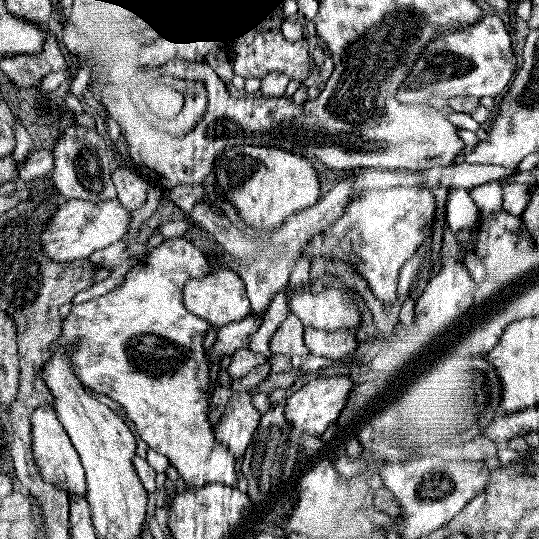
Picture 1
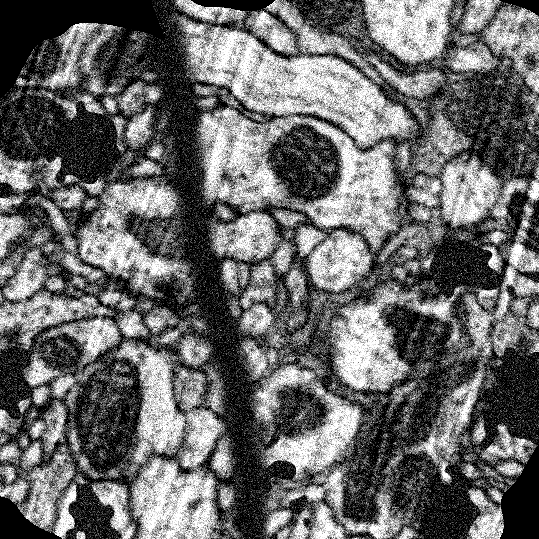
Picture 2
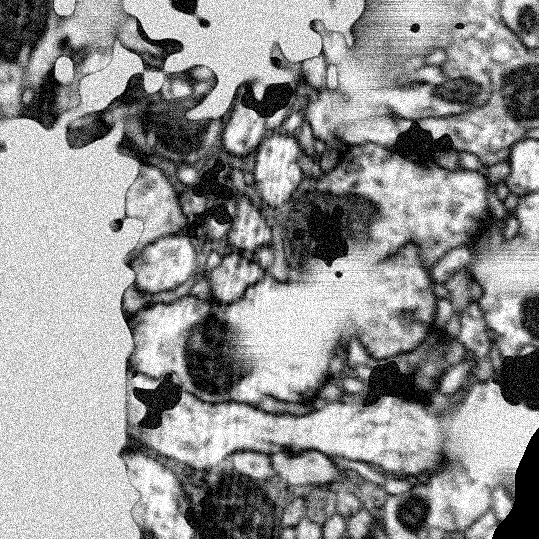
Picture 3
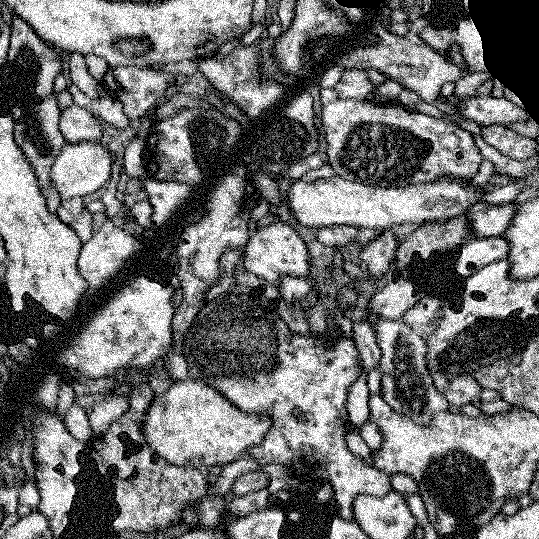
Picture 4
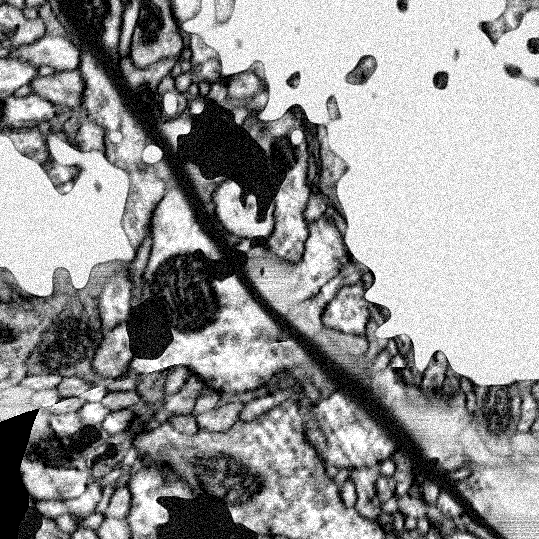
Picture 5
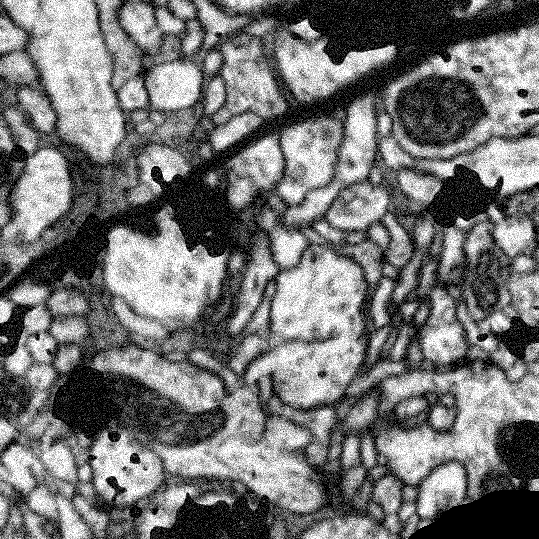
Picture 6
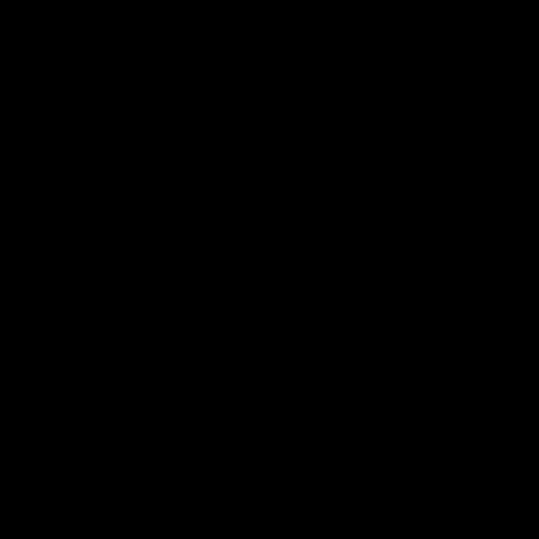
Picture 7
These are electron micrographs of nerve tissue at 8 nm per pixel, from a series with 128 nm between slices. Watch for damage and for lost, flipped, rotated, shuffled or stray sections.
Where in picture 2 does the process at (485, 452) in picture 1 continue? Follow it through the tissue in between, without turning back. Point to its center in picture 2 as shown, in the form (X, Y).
(59, 389)

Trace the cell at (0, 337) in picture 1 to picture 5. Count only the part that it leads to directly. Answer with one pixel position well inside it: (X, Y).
(91, 138)

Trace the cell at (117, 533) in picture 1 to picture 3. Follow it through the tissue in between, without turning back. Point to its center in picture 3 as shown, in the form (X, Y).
(396, 433)

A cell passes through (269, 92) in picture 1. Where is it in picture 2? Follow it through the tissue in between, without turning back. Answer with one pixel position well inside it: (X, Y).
(479, 430)

